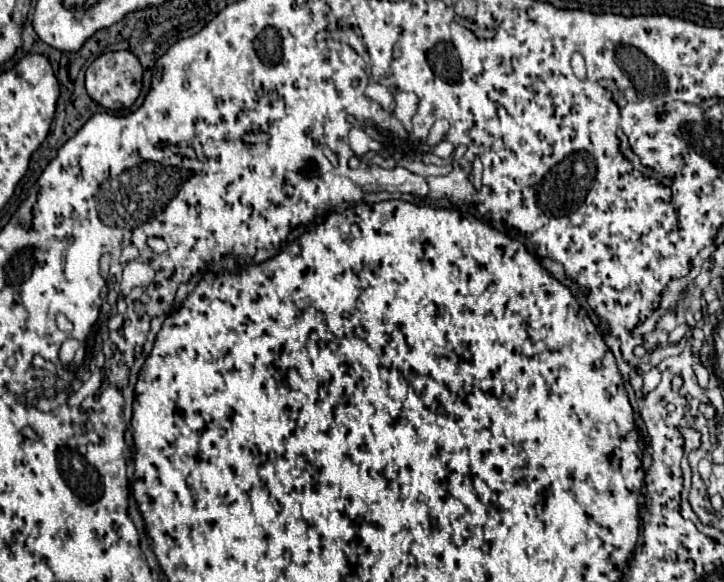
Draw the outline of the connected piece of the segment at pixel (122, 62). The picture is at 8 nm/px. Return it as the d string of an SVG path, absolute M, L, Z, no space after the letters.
M116 50L98 56L86 70L86 90L94 102L108 110L130 108L142 90L142 66L130 50Z

